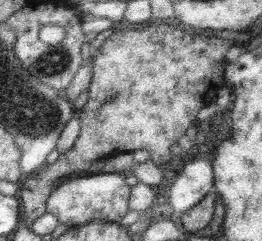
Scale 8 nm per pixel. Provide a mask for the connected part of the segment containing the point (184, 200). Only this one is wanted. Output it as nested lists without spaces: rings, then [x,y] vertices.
[[[194,158],[188,160],[172,180],[168,190],[168,206],[174,214],[192,208],[213,185],[213,168],[210,160]]]

